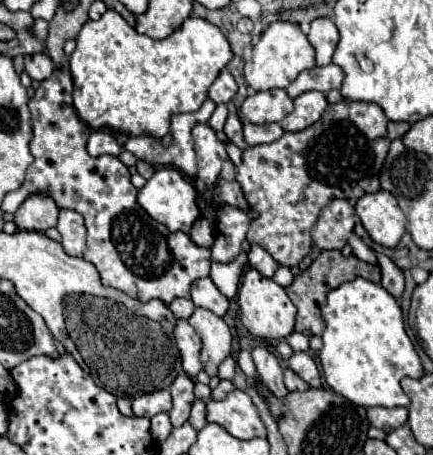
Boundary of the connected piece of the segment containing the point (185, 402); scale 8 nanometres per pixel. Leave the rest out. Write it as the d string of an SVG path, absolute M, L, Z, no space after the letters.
M178 375L170 387L172 393L172 409L170 409L170 421L174 427L180 427L184 421L188 421L190 407L194 401L194 381L188 375Z

